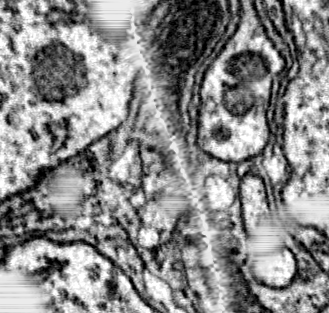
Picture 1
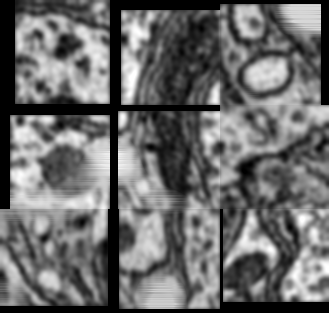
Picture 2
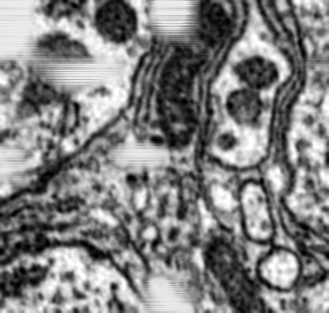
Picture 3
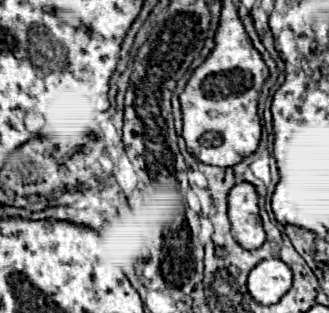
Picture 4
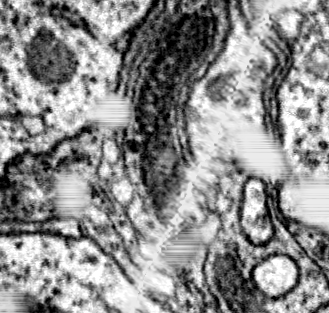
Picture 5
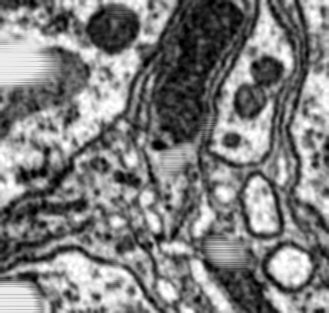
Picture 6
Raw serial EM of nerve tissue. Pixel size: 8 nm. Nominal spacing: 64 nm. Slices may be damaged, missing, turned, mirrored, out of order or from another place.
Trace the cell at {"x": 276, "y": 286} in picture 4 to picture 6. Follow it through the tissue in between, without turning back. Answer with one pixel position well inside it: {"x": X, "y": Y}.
{"x": 291, "y": 268}

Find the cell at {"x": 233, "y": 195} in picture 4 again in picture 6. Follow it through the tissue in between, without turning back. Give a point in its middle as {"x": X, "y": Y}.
{"x": 259, "y": 198}

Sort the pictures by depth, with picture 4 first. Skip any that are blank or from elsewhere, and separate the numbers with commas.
4, 5, 2, 1, 3, 6

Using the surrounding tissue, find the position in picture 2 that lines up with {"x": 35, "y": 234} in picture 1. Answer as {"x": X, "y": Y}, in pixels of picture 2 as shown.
{"x": 53, "y": 11}

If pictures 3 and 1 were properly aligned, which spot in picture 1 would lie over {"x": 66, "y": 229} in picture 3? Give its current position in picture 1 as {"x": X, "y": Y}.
{"x": 68, "y": 236}

